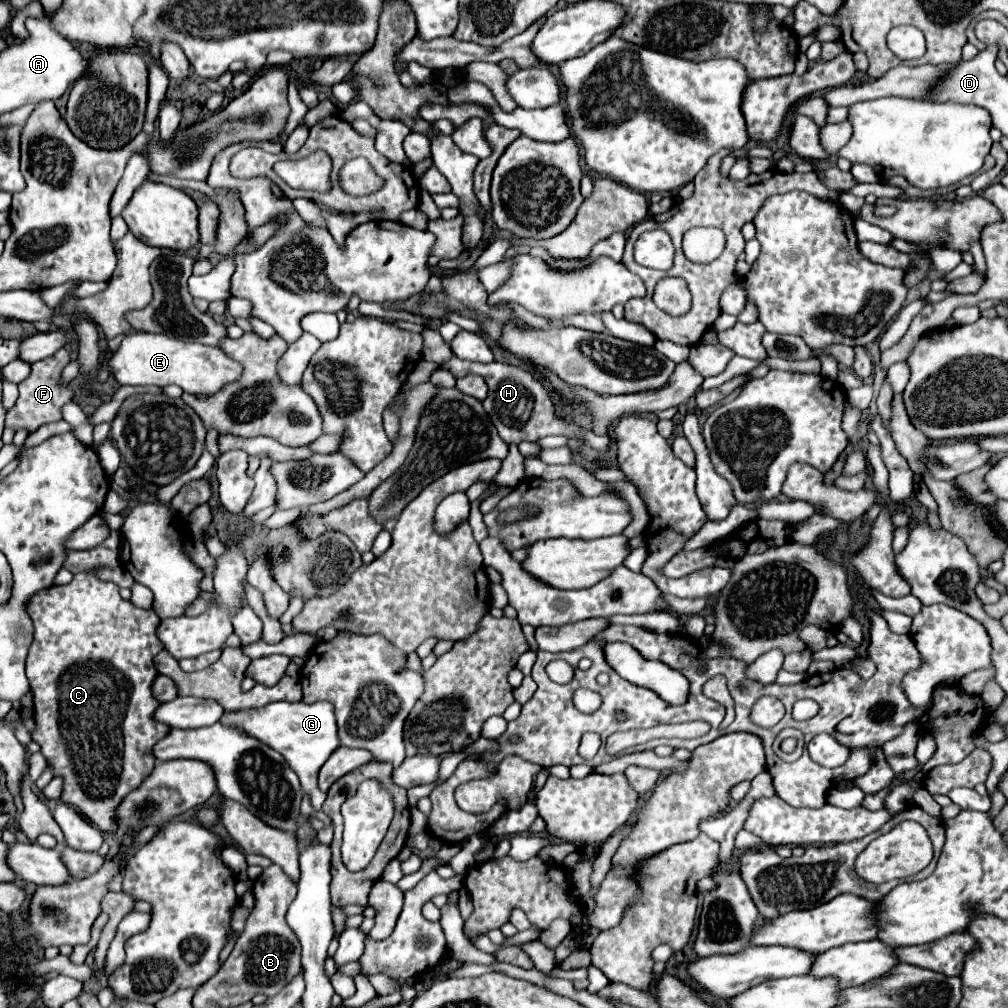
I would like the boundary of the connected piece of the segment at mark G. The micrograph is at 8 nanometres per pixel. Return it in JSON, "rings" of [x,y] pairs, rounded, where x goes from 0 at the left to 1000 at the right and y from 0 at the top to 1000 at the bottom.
{"rings":[[[270,696],[260,702],[246,702],[246,704],[228,704],[222,706],[218,718],[228,722],[236,722],[238,726],[266,738],[274,746],[282,750],[286,760],[298,772],[298,778],[304,788],[308,788],[312,804],[317,804],[323,788],[313,782],[313,766],[321,754],[337,740],[333,728],[333,714],[329,706],[329,698],[315,696],[315,698],[302,698],[302,696]]]}

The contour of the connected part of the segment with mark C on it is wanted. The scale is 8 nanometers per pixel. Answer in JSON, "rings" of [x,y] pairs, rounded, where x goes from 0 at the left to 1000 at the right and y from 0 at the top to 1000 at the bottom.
{"rings":[[[73,569],[71,577],[67,577],[63,581],[50,581],[46,585],[40,585],[32,593],[32,601],[28,599],[28,609],[32,611],[32,617],[34,617],[34,637],[32,637],[28,653],[26,653],[26,671],[28,671],[32,687],[34,687],[34,716],[36,716],[36,722],[30,726],[30,730],[40,740],[46,754],[52,756],[54,768],[63,772],[62,796],[75,802],[81,810],[85,810],[99,823],[113,825],[115,823],[115,815],[113,815],[115,798],[119,798],[119,794],[131,782],[137,782],[139,774],[143,774],[143,770],[147,770],[147,766],[153,762],[155,754],[151,754],[151,748],[149,748],[151,738],[155,738],[155,734],[163,732],[165,726],[169,724],[165,718],[151,714],[151,706],[159,700],[159,696],[155,696],[149,687],[151,675],[155,673],[155,663],[151,659],[151,653],[163,643],[163,641],[159,641],[159,637],[155,633],[155,623],[159,619],[159,613],[151,605],[143,605],[143,603],[133,601],[129,595],[121,595],[121,591],[117,589],[117,581],[113,577],[101,577],[101,575],[93,573],[93,569]]]}

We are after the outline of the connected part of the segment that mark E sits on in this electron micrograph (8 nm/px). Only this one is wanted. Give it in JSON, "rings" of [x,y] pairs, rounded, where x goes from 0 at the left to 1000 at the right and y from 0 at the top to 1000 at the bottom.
{"rings":[[[145,329],[125,331],[119,345],[109,351],[107,365],[115,375],[115,379],[121,383],[123,381],[131,381],[131,383],[175,381],[187,391],[202,389],[206,393],[210,393],[222,381],[238,373],[238,361],[224,355],[216,343],[202,343],[202,341],[167,335],[163,331],[145,331]]]}

